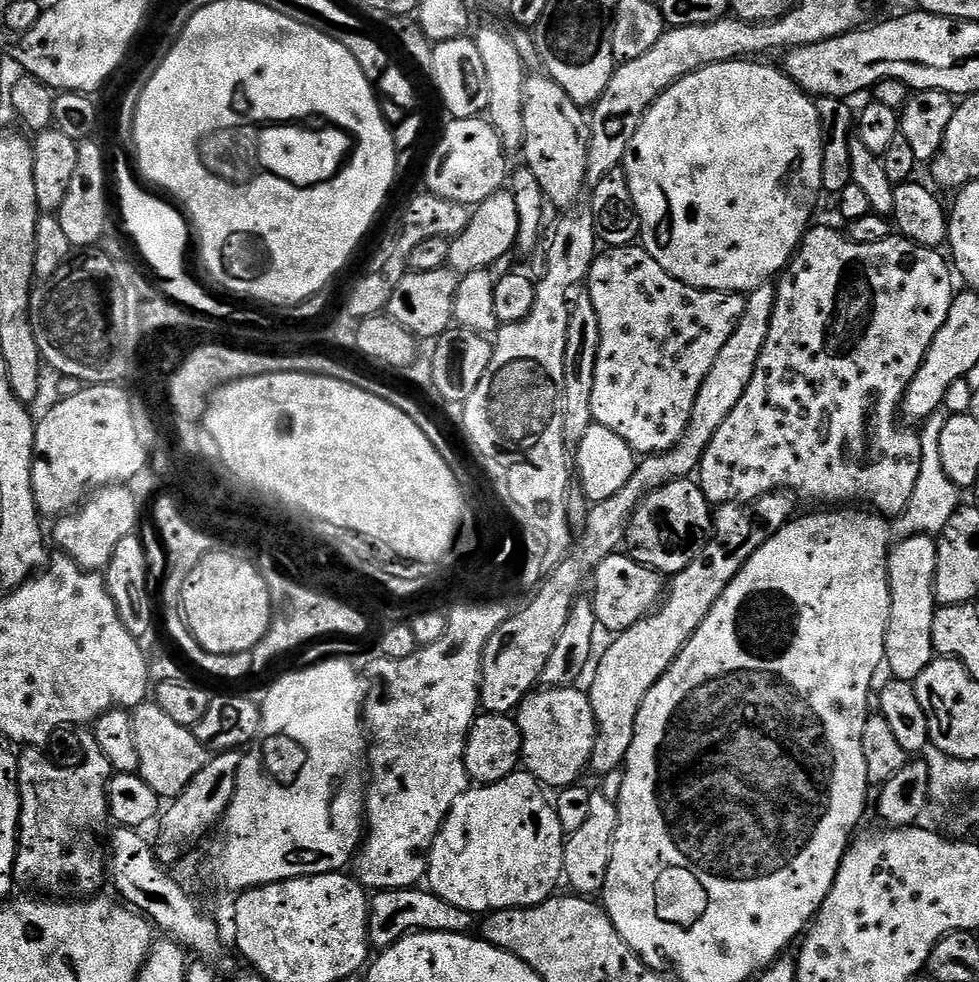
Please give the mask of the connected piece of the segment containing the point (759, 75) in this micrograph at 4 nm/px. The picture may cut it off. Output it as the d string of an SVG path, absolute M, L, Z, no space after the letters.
M748 58L722 62L692 72L672 84L652 103L642 118L634 138L630 138L622 165L636 207L636 216L640 220L639 243L652 255L654 262L666 270L666 274L695 288L707 288L710 292L747 294L759 284L769 283L779 277L796 255L805 232L813 223L812 211L822 197L822 134L816 100L802 91L779 67L771 68L768 64L760 63L764 62L753 62Z

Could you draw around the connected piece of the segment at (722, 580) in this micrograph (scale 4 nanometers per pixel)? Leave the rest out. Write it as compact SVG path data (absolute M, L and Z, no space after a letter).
M787 490L771 492L762 498L752 501L750 504L721 504L714 512L714 531L700 553L682 571L675 573L671 577L670 587L656 611L649 616L643 616L637 624L630 626L627 630L619 633L616 640L604 653L599 653L594 664L594 671L591 673L592 685L586 688L588 701L594 710L596 719L596 745L592 751L591 771L596 771L597 777L605 776L611 772L619 772L624 767L625 760L628 759L630 742L634 738L634 726L638 718L638 710L650 694L650 690L660 679L670 670L670 666L678 658L678 654L686 646L686 642L696 633L698 626L710 614L714 602L730 586L730 582L742 570L742 566L764 545L782 526L786 526L797 515L797 497Z

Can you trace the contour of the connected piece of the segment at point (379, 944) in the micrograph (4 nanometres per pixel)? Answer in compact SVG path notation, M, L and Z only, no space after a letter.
M419 887L380 890L368 905L368 943L373 949L383 950L412 932L459 932L468 934L477 927L475 915L458 906L450 906L430 890L420 892Z

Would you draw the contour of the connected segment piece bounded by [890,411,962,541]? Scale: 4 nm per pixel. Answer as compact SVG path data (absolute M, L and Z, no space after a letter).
M943 411L932 413L919 429L918 435L922 442L922 470L918 470L918 483L914 486L914 494L910 494L908 508L902 515L895 517L890 532L897 541L911 536L939 537L944 527L954 518L954 514L962 507L961 489L956 487L950 478L946 478L946 470L942 470L942 426L946 416Z

